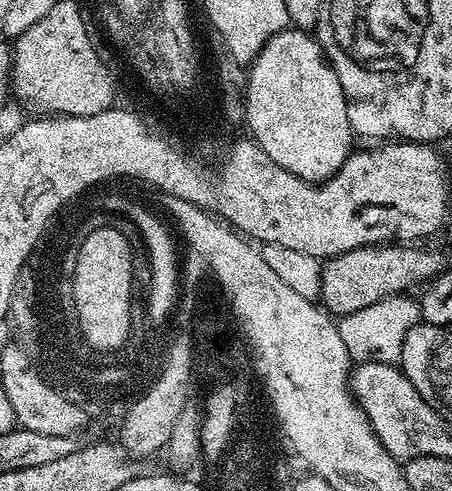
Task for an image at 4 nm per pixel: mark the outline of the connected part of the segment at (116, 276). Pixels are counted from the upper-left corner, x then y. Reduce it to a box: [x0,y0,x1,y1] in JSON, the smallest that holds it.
[73,227,134,351]

